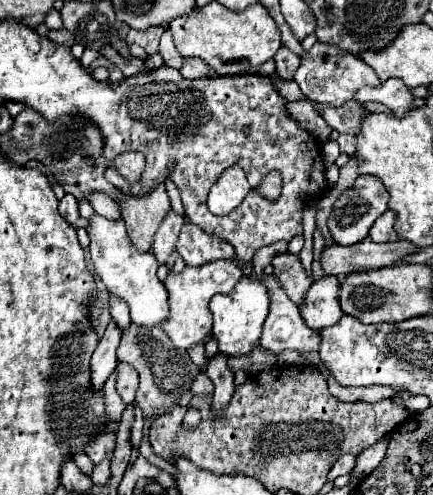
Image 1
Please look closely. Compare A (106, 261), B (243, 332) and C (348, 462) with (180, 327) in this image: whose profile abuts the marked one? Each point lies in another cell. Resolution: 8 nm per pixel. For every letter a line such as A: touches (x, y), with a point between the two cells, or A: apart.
A: touches (167, 302)
B: touches (212, 298)
C: apart

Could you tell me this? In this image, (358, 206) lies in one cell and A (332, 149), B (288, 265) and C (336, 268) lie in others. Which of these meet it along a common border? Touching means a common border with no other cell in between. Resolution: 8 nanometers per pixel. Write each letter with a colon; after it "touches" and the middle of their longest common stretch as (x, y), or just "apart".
A: apart
B: apart
C: touches (350, 244)

